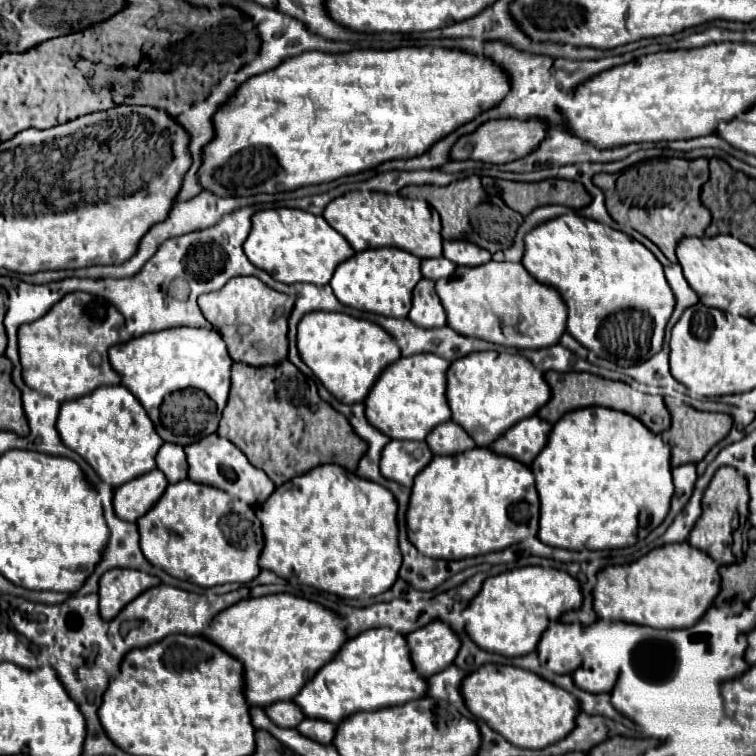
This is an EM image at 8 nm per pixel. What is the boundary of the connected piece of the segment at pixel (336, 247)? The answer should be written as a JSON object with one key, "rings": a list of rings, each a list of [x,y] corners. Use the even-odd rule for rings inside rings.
{"rings":[[[273,208],[253,214],[253,228],[243,244],[249,262],[267,270],[277,282],[295,284],[309,282],[315,286],[329,284],[335,268],[351,258],[355,250],[349,242],[335,232],[323,216],[309,214],[295,208]]]}

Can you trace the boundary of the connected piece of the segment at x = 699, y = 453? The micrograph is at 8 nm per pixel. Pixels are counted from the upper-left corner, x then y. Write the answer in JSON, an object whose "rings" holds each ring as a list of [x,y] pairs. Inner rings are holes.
{"rings":[[[665,404],[671,414],[671,428],[669,428],[669,446],[671,446],[671,466],[681,466],[687,462],[699,462],[719,440],[723,440],[733,420],[727,414],[711,414],[699,412],[687,404]]]}

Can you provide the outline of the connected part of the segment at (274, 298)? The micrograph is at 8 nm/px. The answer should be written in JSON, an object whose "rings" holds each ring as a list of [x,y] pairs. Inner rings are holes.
{"rings":[[[235,276],[219,292],[209,292],[201,296],[199,308],[203,316],[213,326],[217,326],[219,332],[223,332],[225,344],[235,362],[265,366],[277,364],[287,356],[287,316],[293,308],[293,302],[293,296],[271,290],[255,276]]]}

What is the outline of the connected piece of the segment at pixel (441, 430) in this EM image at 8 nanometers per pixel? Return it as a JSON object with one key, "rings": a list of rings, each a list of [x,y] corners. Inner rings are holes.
{"rings":[[[445,422],[435,426],[427,436],[427,442],[435,456],[453,456],[475,448],[473,438],[455,422]]]}

